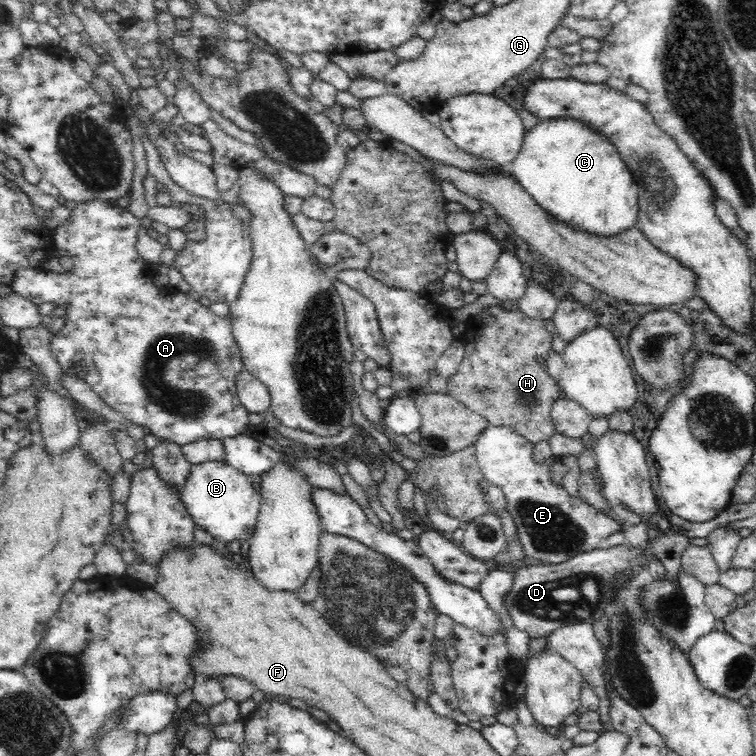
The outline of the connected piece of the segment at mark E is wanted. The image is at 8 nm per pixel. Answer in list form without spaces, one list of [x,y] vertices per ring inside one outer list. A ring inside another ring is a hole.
[[[488,427],[473,446],[476,448],[476,456],[483,476],[488,480],[488,483],[497,485],[505,494],[506,509],[515,521],[527,561],[562,564],[574,556],[601,547],[608,536],[624,529],[625,525],[620,525],[616,520],[599,511],[581,497],[571,496],[562,486],[562,482],[555,484],[550,478],[550,469],[554,465],[553,460],[549,459],[544,464],[535,462],[532,459],[533,445],[527,442],[526,438],[514,433],[512,429]]]

